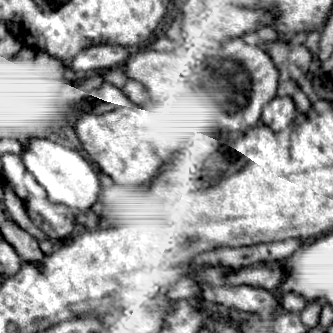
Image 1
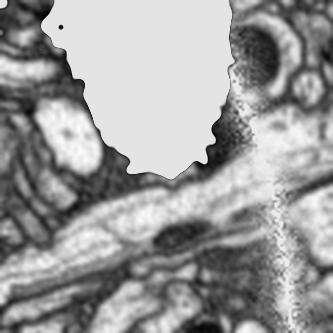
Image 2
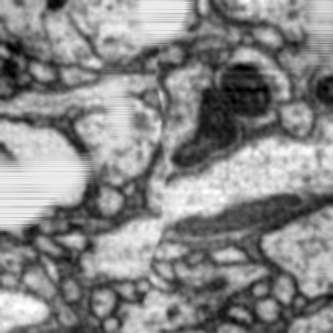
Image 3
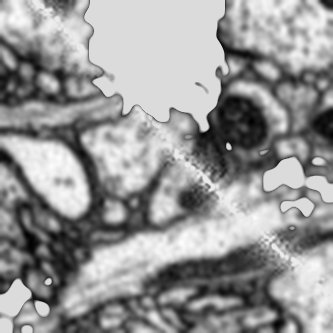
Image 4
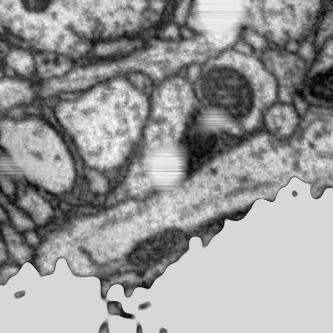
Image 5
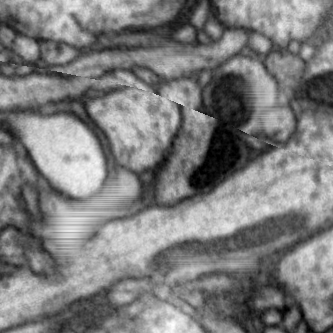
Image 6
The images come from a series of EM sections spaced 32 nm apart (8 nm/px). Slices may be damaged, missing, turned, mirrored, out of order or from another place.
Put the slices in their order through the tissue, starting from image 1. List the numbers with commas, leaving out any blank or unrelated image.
1, 2, 5, 6, 4, 3

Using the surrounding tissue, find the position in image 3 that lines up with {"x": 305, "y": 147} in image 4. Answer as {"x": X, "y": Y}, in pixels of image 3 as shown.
{"x": 308, "y": 113}

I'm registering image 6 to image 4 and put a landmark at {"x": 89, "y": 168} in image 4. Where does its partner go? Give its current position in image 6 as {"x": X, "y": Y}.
{"x": 103, "y": 138}

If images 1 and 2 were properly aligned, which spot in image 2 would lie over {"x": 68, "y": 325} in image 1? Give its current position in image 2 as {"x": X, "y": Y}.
{"x": 77, "y": 285}

